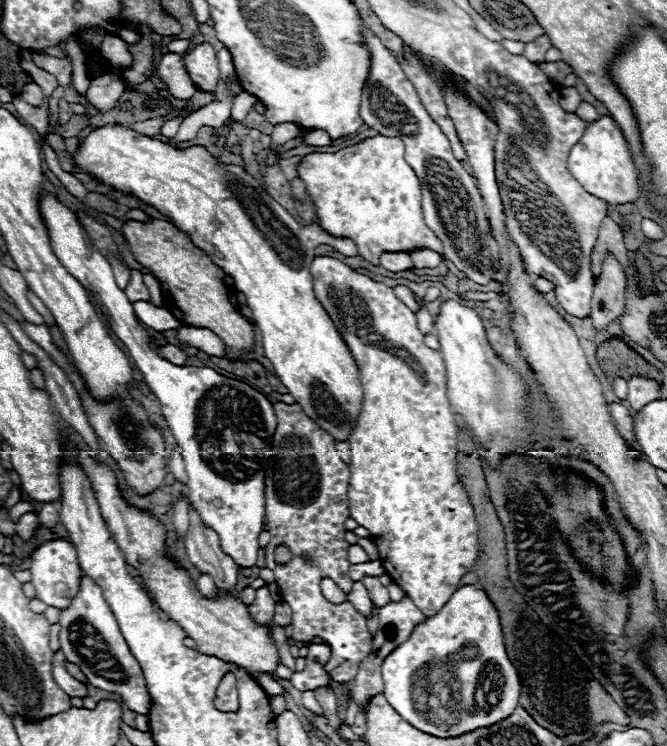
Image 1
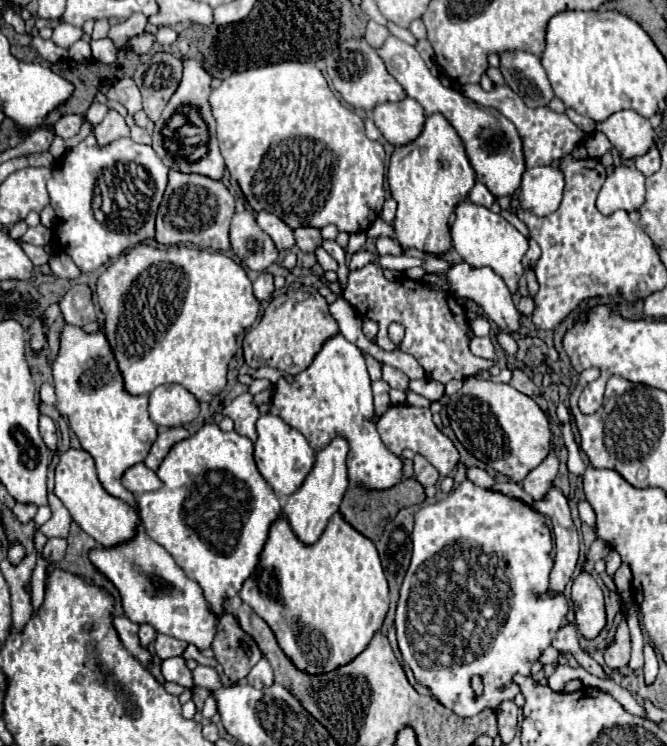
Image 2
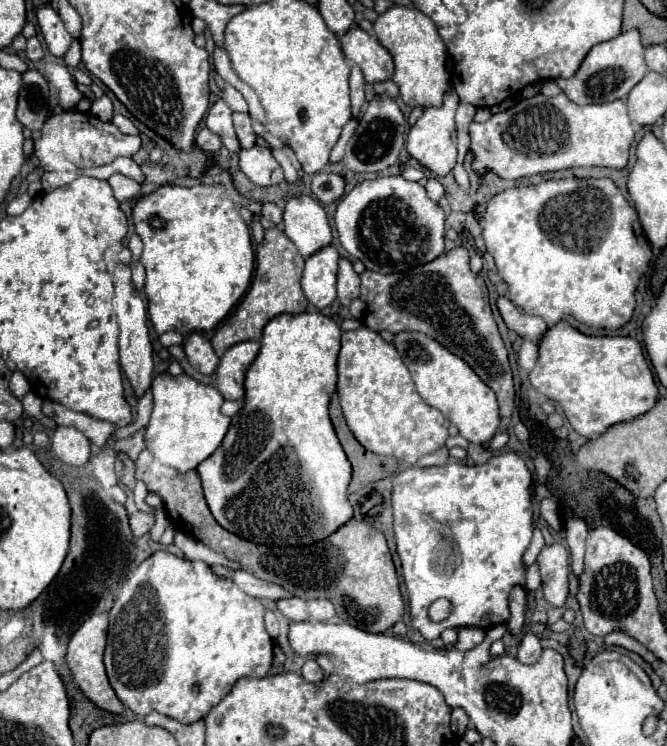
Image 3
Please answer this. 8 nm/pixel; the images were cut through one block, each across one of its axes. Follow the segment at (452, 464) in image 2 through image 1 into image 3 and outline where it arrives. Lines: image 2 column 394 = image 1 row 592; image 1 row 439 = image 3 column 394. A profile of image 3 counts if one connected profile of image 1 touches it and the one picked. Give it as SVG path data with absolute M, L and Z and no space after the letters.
M370 328L348 330L342 334L342 348L336 362L336 394L348 428L370 452L394 456L406 464L416 464L424 454L436 452L448 438L450 420L440 410L422 402L396 348Z

